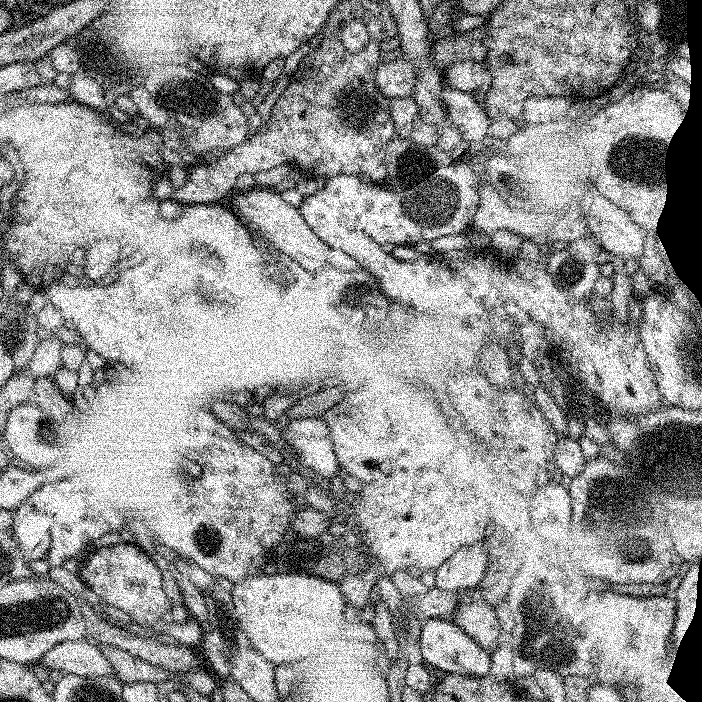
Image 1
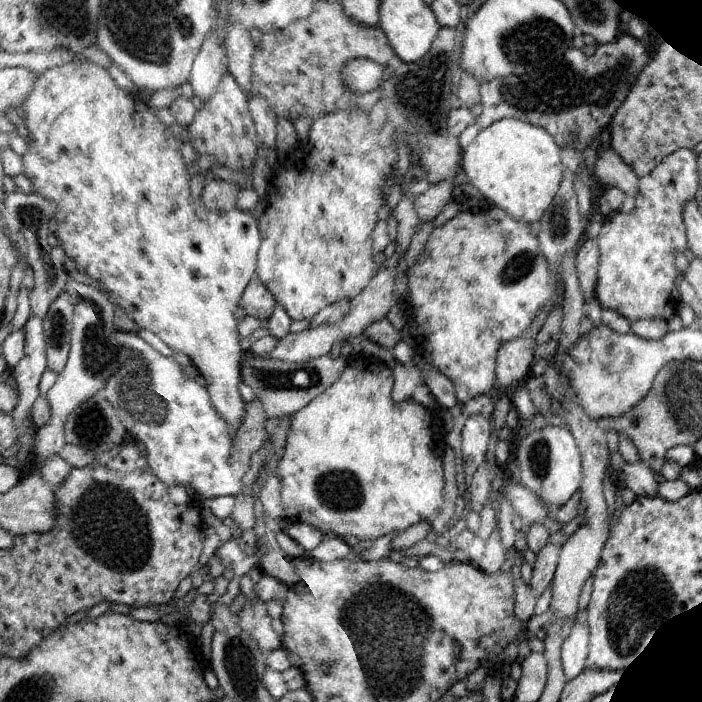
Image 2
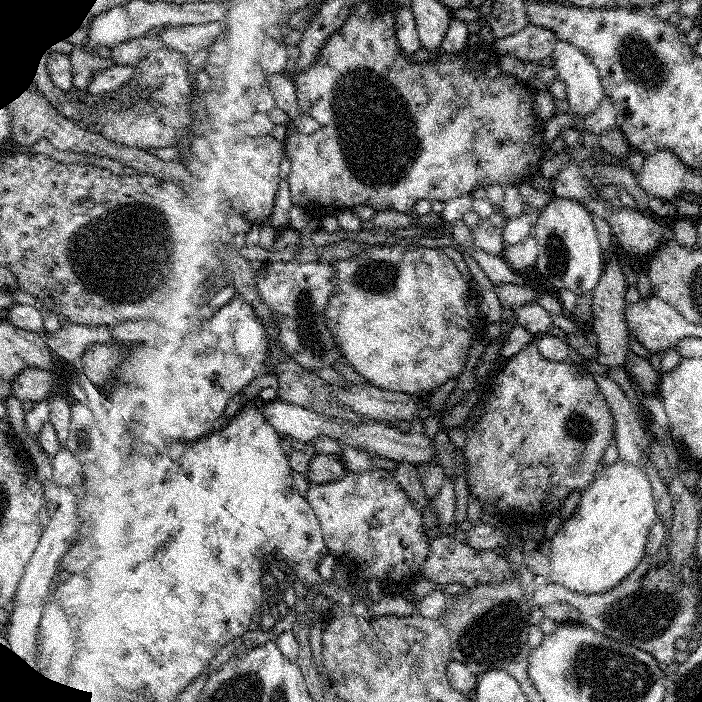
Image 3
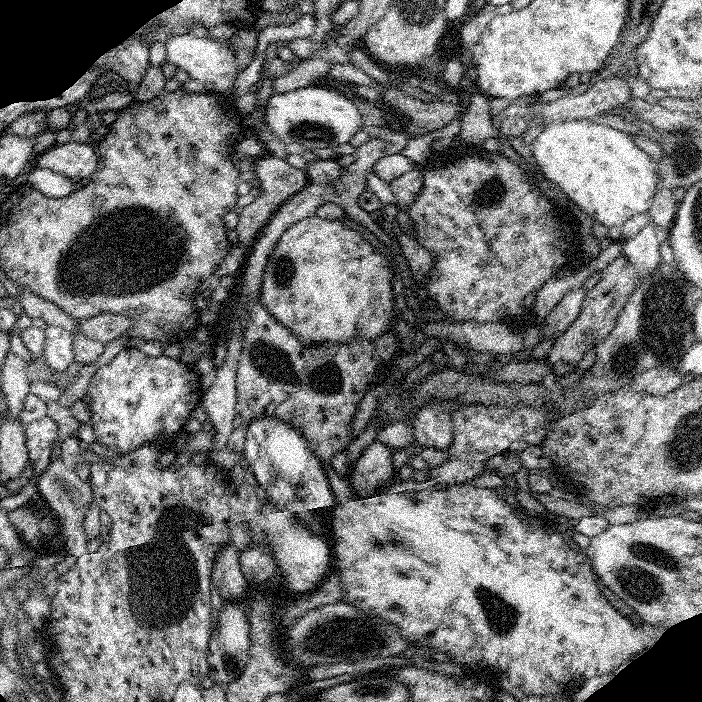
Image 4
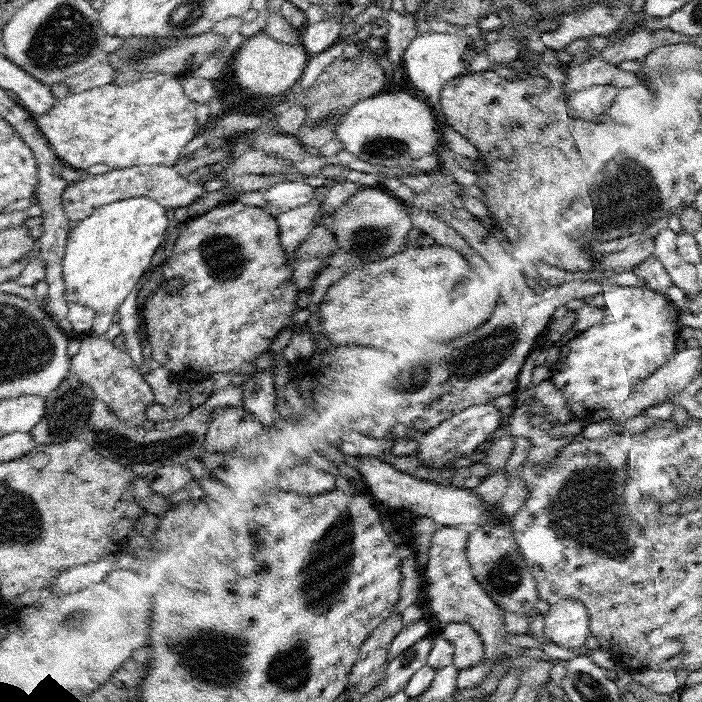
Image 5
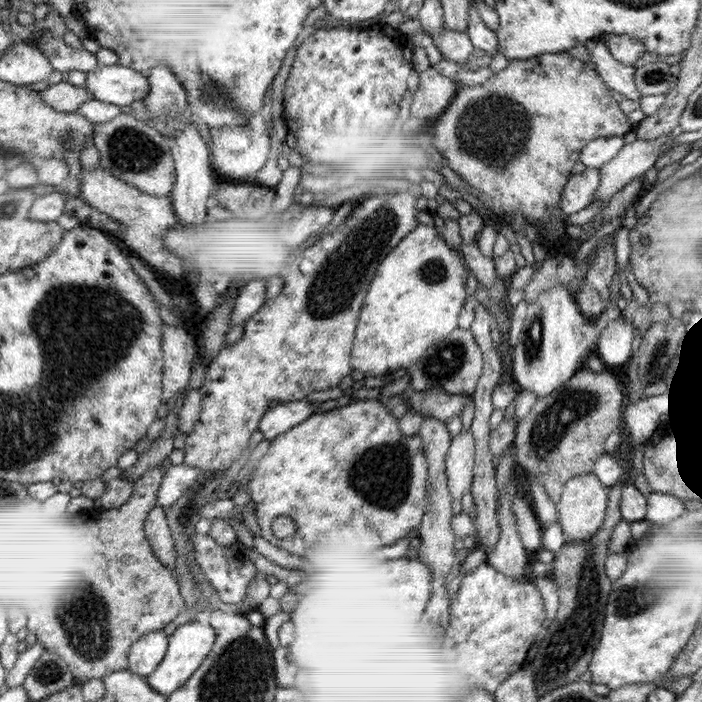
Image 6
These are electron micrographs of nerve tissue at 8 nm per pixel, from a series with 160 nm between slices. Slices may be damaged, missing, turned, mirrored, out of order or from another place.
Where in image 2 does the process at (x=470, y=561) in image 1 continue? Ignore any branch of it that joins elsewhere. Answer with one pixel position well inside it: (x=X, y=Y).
(x=362, y=75)

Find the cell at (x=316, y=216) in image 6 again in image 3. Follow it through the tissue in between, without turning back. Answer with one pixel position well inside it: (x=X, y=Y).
(x=226, y=356)

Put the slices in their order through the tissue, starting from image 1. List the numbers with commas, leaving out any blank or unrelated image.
1, 2, 3, 4, 5, 6

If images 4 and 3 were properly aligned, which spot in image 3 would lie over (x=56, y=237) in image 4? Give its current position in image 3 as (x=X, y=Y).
(x=368, y=53)

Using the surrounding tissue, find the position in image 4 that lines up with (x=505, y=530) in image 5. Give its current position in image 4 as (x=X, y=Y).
(x=216, y=591)

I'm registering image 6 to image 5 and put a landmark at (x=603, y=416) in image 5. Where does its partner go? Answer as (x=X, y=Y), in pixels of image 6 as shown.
(x=306, y=105)

